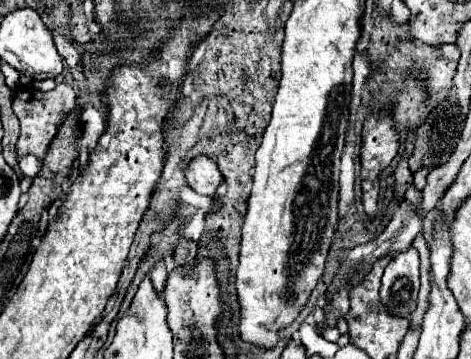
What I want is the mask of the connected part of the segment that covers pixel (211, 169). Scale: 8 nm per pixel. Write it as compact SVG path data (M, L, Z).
M195 156L189 160L189 164L183 168L183 174L189 182L189 186L203 196L215 196L215 190L221 182L221 172L209 156Z

